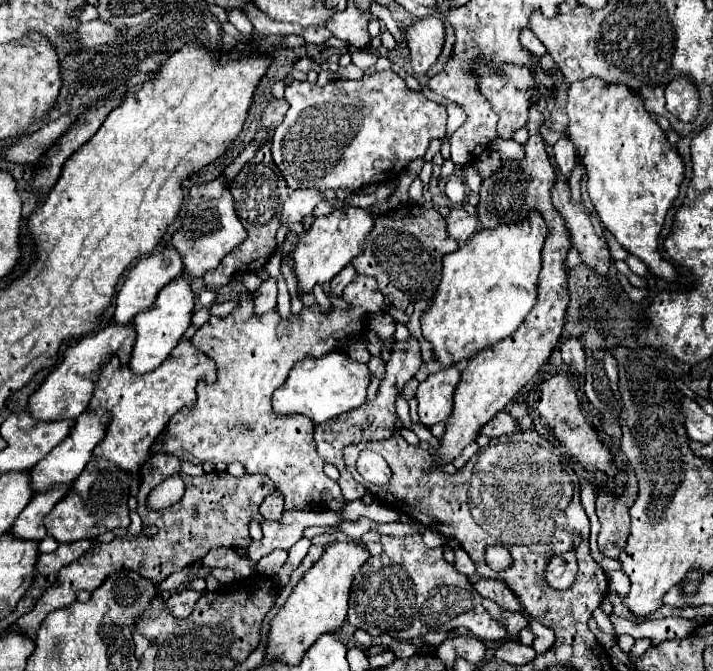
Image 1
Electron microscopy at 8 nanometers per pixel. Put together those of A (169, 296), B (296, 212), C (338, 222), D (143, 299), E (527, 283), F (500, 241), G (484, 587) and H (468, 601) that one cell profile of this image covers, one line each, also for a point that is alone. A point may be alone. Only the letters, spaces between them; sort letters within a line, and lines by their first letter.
A
B
C
D
E F
G
H

